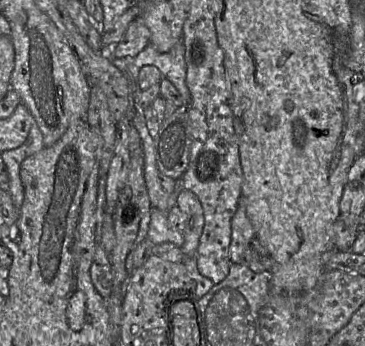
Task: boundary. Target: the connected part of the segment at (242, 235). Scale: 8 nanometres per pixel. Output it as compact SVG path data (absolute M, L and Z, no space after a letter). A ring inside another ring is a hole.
M240 197L237 210L231 220L230 261L244 264L244 251L255 238L255 230L247 217L245 199Z

